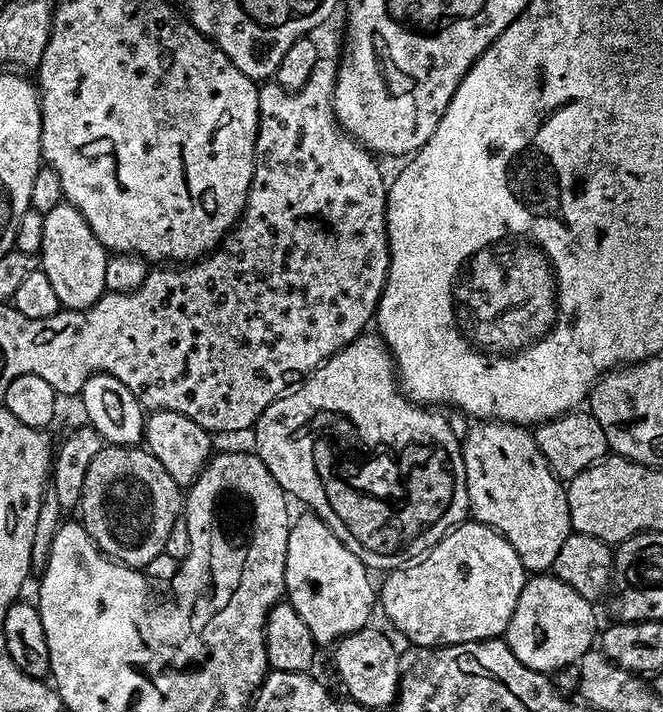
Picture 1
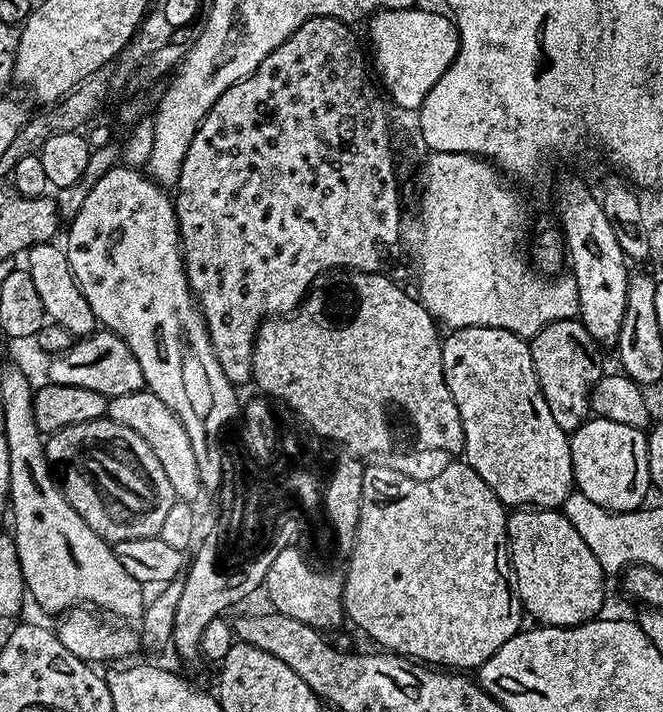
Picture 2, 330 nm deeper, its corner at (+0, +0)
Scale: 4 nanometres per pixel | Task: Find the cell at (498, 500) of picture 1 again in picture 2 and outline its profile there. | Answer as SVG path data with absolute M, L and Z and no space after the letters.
M457 328L447 334L449 336L443 337L440 346L442 370L462 422L463 459L475 470L478 478L494 490L505 509L563 509L568 495L574 491L570 436L558 426L558 422L554 422L550 406L546 406L546 398L542 398L528 349L529 341L501 328Z

